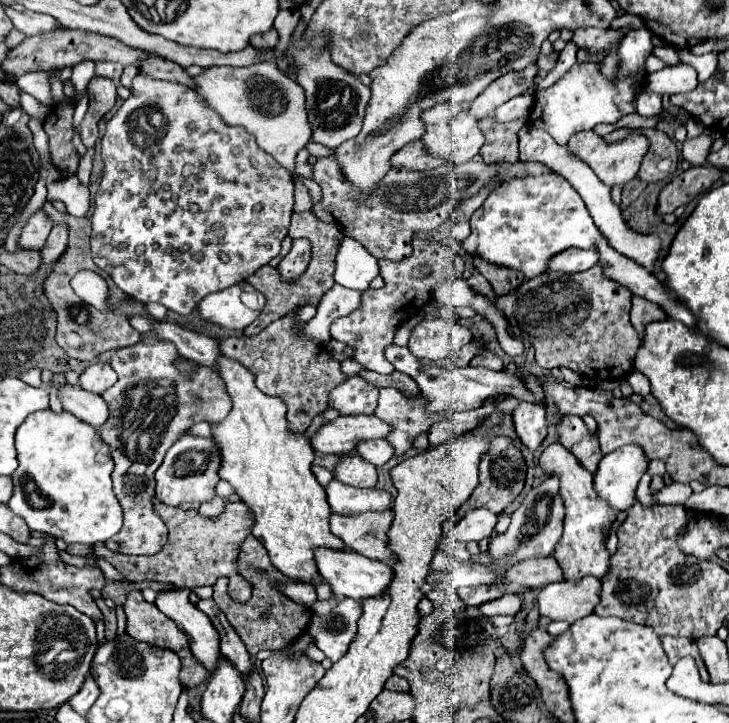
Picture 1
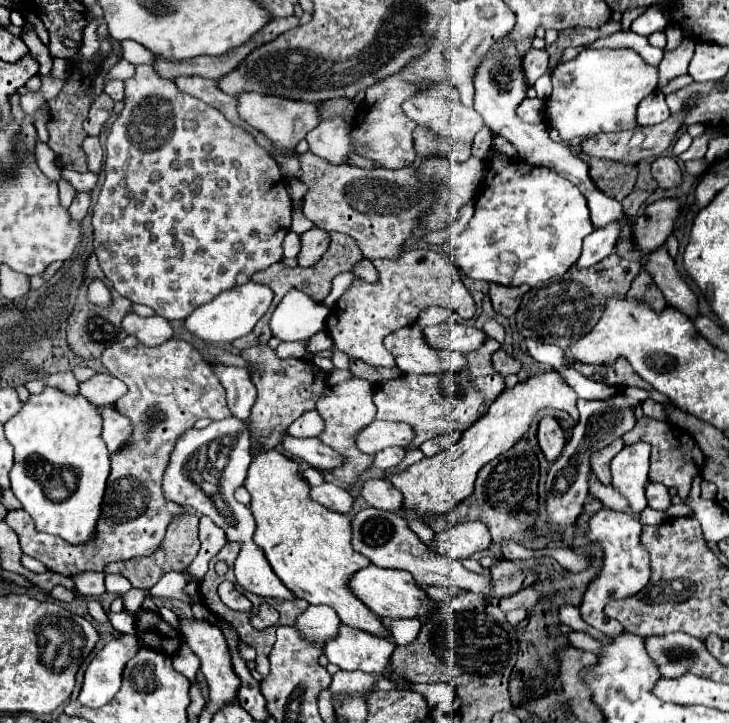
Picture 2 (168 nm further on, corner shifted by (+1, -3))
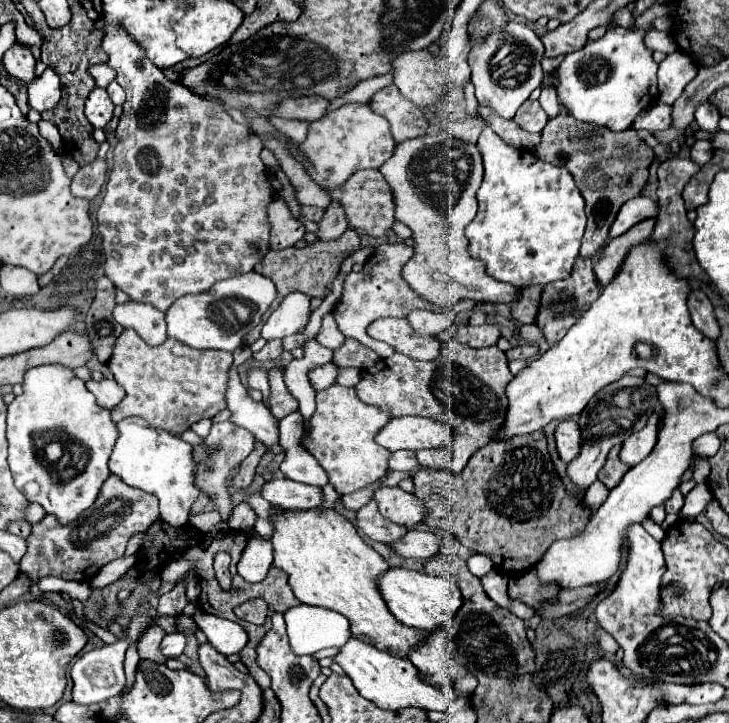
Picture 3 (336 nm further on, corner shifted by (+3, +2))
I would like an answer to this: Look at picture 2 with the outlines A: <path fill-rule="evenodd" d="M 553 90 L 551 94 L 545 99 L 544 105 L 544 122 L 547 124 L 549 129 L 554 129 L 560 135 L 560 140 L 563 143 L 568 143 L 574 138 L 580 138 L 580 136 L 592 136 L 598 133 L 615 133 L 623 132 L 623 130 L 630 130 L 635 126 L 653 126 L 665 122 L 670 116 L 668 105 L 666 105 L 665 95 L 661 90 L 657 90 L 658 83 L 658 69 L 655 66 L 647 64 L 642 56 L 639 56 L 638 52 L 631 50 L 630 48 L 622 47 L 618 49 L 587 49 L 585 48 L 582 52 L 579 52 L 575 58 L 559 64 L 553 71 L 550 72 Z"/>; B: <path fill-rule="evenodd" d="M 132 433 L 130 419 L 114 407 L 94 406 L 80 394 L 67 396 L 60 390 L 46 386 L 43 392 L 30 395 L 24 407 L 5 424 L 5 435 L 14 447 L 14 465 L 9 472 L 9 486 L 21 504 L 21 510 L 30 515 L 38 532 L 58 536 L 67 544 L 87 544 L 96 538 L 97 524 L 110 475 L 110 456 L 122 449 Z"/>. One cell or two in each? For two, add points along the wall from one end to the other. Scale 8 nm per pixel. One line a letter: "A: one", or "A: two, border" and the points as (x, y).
A: two, border (656, 90), (651, 91), (637, 104), (636, 123), (638, 125)
B: two, border (99, 407), (98, 414), (102, 420), (100, 434), (110, 455)

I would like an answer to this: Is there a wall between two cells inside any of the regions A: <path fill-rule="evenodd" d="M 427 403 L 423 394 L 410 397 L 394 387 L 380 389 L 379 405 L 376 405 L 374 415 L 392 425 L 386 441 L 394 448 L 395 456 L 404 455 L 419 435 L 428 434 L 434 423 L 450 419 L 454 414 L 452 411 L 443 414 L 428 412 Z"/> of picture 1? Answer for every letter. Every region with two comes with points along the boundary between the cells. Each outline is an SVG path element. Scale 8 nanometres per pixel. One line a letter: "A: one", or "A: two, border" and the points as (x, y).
A: one

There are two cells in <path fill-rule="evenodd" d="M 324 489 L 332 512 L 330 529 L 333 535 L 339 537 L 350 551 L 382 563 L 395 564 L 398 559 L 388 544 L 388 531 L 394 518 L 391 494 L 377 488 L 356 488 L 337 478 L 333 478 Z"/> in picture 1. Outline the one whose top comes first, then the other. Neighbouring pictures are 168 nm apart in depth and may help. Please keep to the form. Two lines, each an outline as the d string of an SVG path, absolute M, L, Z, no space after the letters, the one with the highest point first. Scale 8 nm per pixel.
M333 478L325 492L332 514L358 515L367 511L392 508L392 497L388 491L377 488L361 489Z
M392 508L387 510L367 511L358 515L331 514L330 529L333 535L339 537L348 550L382 563L395 564L398 561L388 544L388 531L394 518Z

